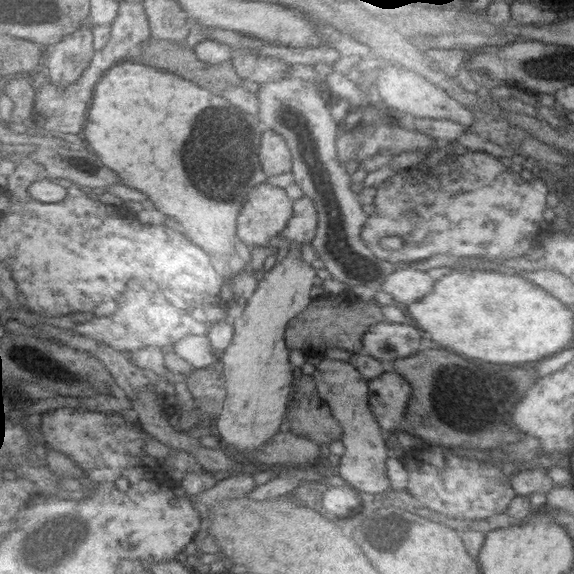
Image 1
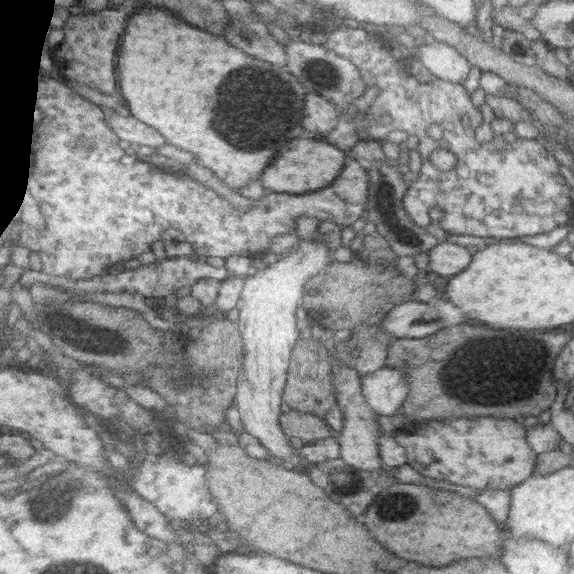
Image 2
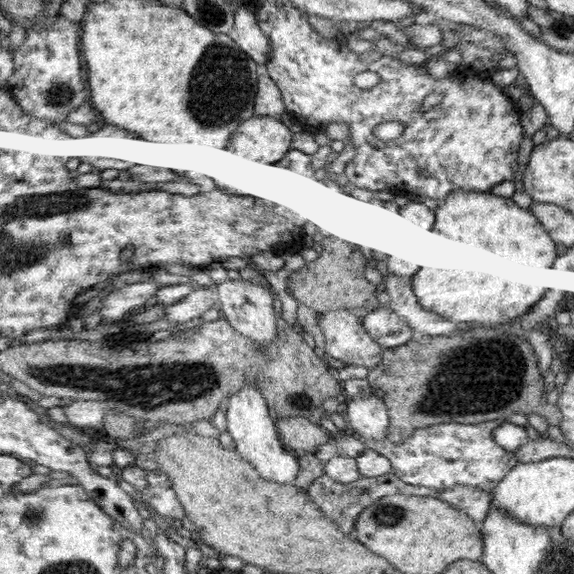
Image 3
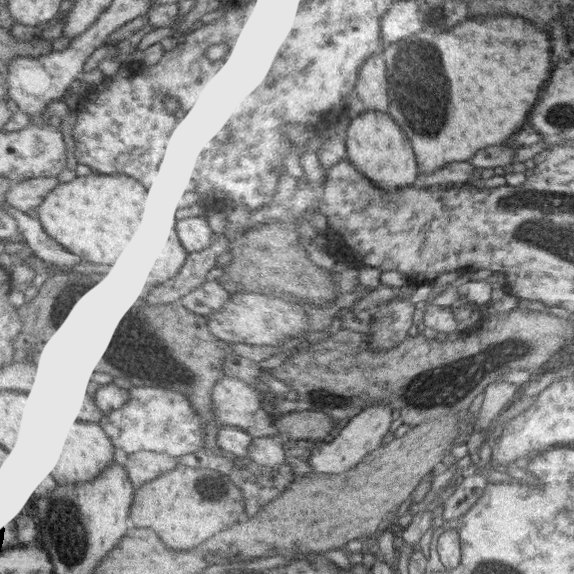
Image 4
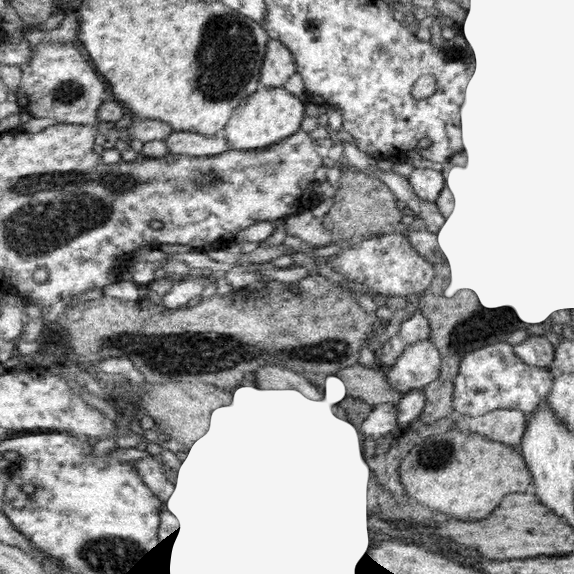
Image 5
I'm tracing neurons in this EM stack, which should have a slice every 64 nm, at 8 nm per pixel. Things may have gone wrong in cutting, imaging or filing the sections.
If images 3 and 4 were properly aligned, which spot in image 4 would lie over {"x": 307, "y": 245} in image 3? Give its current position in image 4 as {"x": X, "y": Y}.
{"x": 321, "y": 246}

